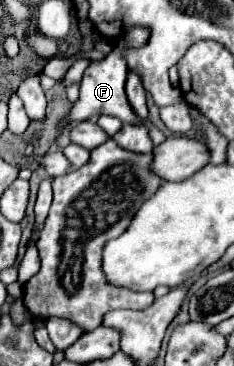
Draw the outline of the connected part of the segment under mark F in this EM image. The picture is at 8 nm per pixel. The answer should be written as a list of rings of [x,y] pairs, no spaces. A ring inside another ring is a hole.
[[[115,48],[105,60],[101,62],[91,62],[89,68],[83,74],[83,80],[79,84],[81,88],[81,96],[77,100],[77,104],[71,108],[69,116],[67,116],[67,124],[71,122],[81,122],[87,120],[93,114],[107,114],[107,116],[115,116],[121,122],[137,122],[137,116],[129,110],[129,102],[127,102],[127,94],[125,94],[125,80],[127,80],[127,64],[119,54],[119,48]]]

